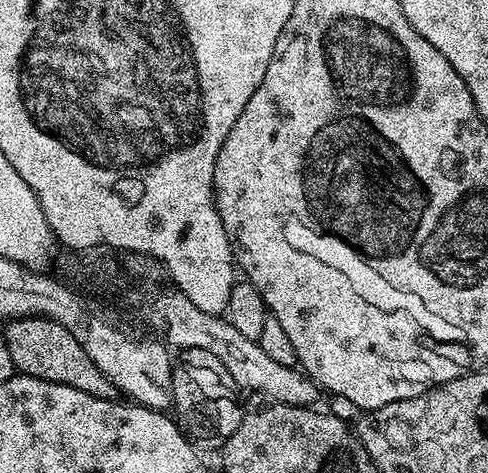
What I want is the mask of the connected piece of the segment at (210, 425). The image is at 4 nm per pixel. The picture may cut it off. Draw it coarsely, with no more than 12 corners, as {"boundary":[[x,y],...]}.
{"boundary":[[206,350],[172,362],[174,419],[197,449],[238,430],[234,378]]}

